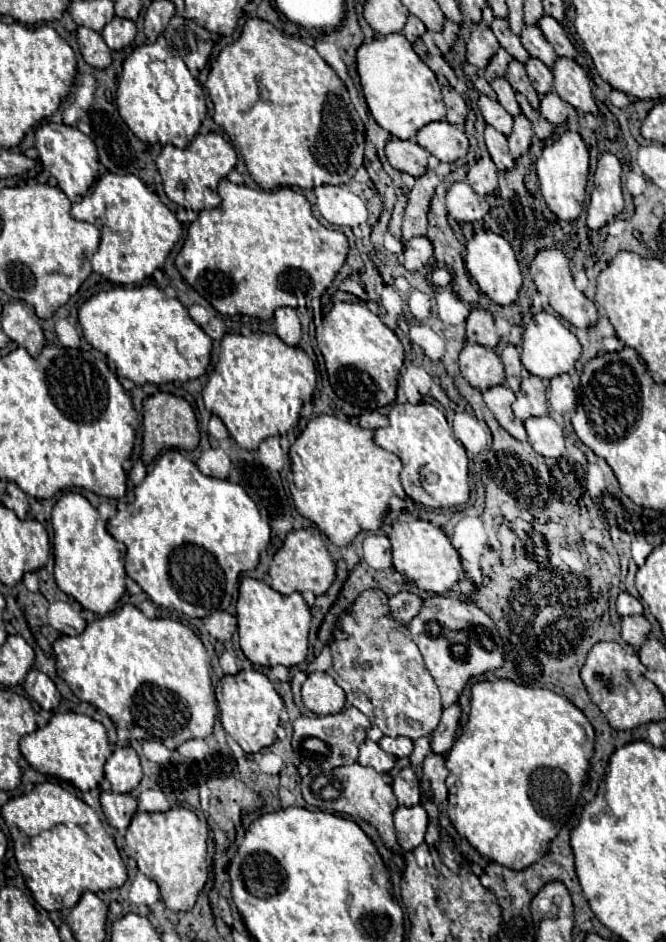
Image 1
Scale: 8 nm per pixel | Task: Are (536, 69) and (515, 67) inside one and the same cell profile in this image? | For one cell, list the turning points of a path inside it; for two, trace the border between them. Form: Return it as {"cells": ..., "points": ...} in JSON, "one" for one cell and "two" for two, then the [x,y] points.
{"cells":"two","points":[[525,64],[525,68],[528,77],[530,78],[532,87],[537,91],[539,98],[541,98]]}

